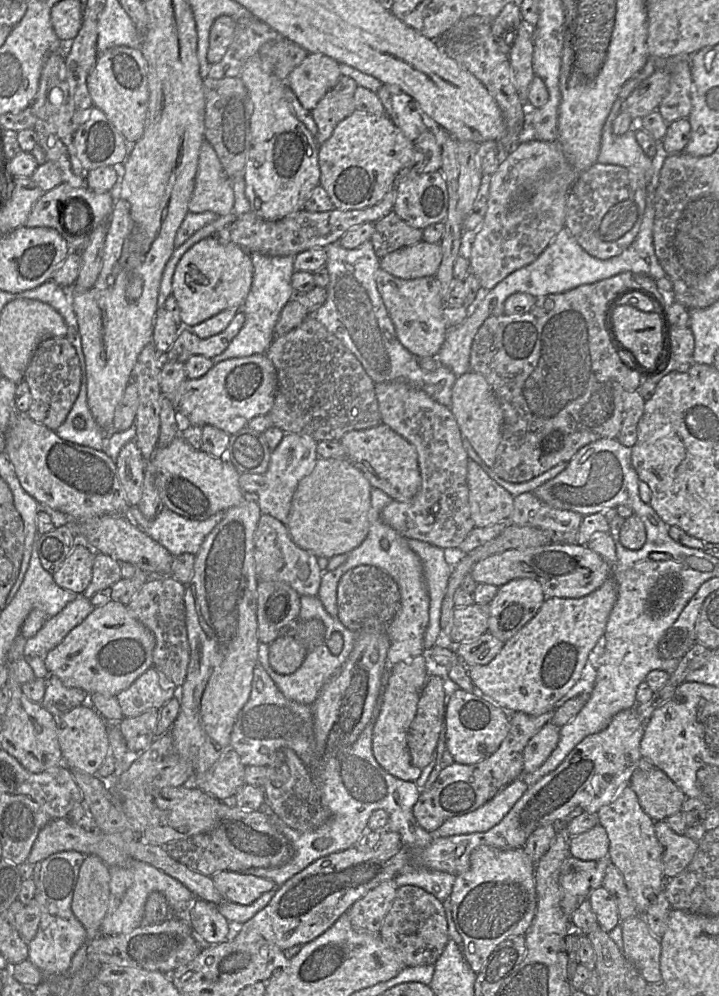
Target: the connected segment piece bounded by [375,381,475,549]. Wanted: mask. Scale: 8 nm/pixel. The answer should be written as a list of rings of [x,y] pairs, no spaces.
[[[403,381],[375,383],[375,393],[382,423],[415,447],[421,474],[419,492],[409,501],[392,500],[386,505],[381,511],[383,523],[406,539],[419,540],[441,549],[458,548],[475,525],[470,513],[467,484],[469,457],[462,445],[462,434],[450,407],[437,403],[424,391]]]

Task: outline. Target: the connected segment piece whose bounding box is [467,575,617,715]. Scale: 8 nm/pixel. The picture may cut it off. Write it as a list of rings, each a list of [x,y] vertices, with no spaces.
[[[611,575],[600,587],[583,597],[546,598],[535,616],[504,643],[490,663],[467,667],[475,689],[510,712],[540,715],[554,711],[584,684],[583,678],[602,645],[607,619],[616,598],[617,583]]]

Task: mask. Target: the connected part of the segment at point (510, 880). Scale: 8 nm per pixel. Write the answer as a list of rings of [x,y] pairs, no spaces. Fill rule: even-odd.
[[[481,846],[472,852],[469,869],[456,876],[451,893],[453,919],[463,940],[464,957],[476,974],[501,942],[512,935],[524,935],[529,929],[537,907],[535,867],[524,848],[502,850]]]

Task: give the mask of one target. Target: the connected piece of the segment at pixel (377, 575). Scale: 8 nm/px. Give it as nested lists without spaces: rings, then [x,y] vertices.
[[[357,566],[346,572],[337,586],[339,621],[352,632],[386,632],[388,624],[400,609],[401,596],[396,582],[384,571],[373,566]]]

